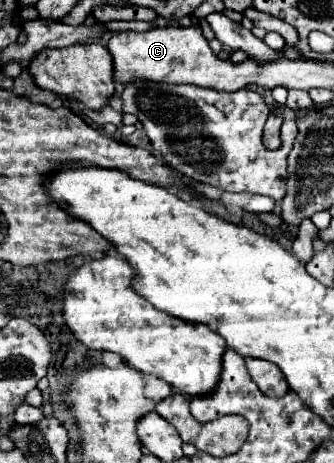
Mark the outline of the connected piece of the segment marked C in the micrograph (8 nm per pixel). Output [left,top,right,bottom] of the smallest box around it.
[108,25,238,87]

